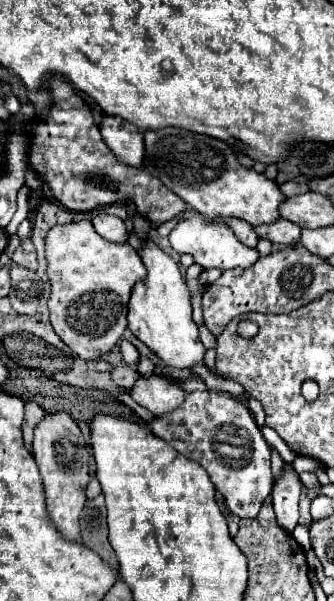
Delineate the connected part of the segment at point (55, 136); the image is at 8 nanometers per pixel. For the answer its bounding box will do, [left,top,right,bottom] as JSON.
[28,79,188,225]

